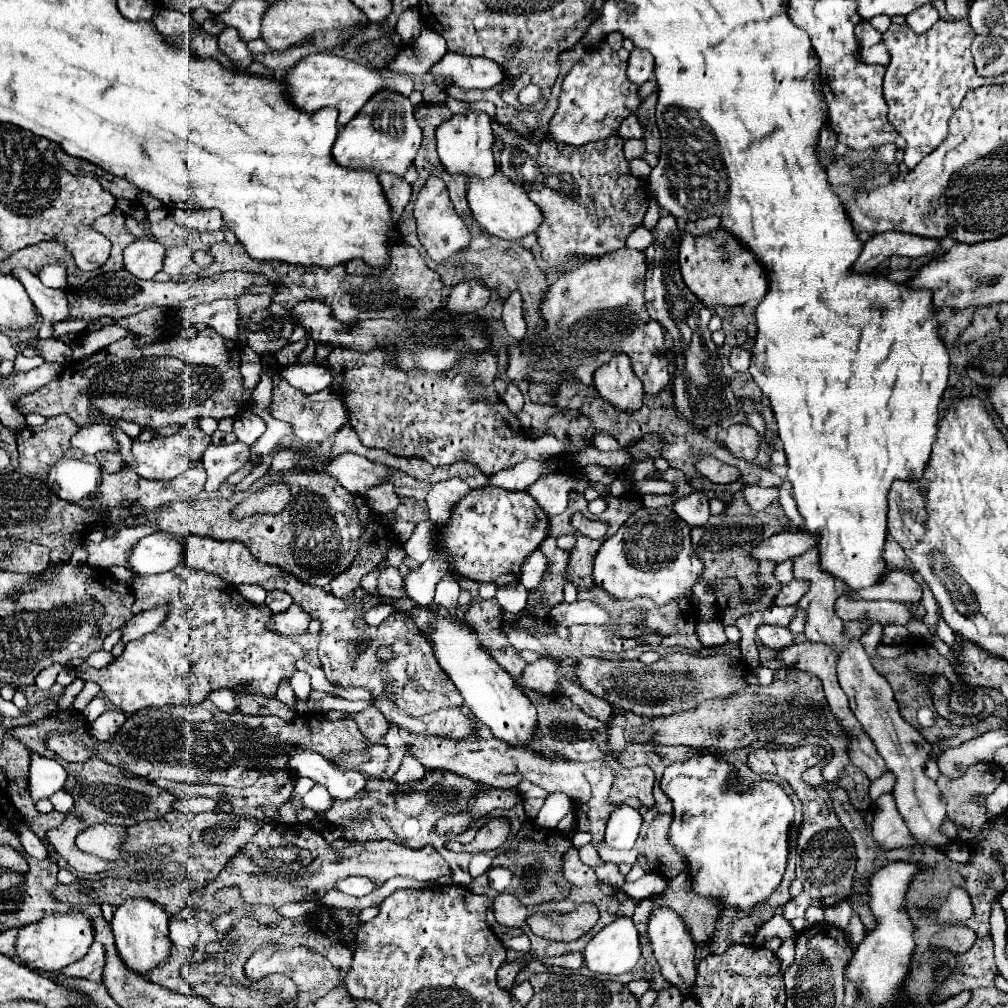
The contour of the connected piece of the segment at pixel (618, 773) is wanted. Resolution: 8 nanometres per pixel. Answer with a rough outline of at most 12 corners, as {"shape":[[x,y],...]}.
{"shape":[[615,763],[613,801],[637,797],[651,809],[655,777],[647,765],[625,769]]}

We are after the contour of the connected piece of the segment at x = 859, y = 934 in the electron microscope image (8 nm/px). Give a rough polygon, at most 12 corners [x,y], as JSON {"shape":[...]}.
{"shape":[[853,913],[847,935],[851,943],[861,943],[865,927],[857,913]]}

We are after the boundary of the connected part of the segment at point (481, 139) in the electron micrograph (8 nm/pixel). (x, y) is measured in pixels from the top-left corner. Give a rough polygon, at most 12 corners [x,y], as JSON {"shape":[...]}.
{"shape":[[487,113],[453,115],[437,129],[451,175],[491,177],[495,137]]}

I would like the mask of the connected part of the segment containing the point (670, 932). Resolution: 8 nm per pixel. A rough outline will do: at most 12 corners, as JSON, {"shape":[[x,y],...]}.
{"shape":[[671,909],[653,911],[649,941],[661,975],[693,995],[695,947]]}

